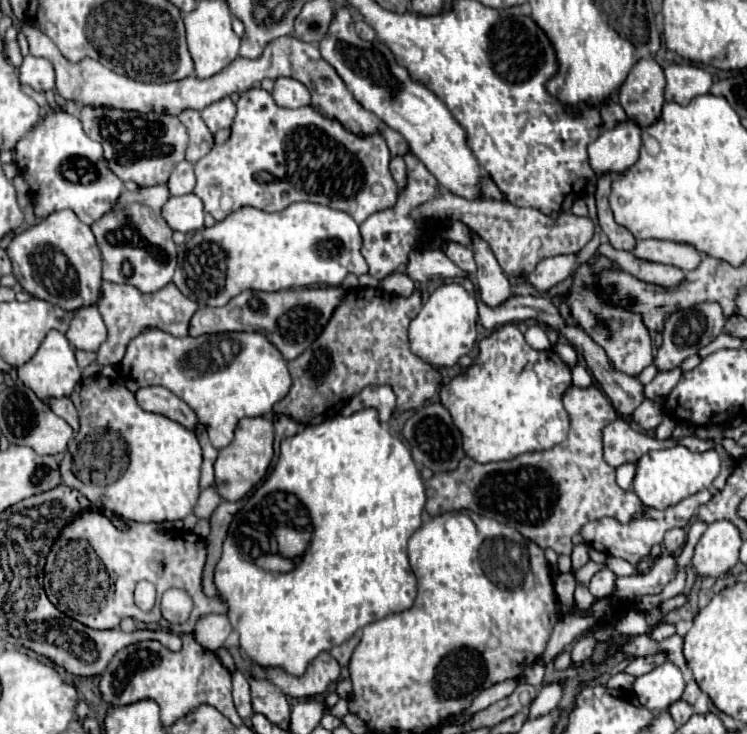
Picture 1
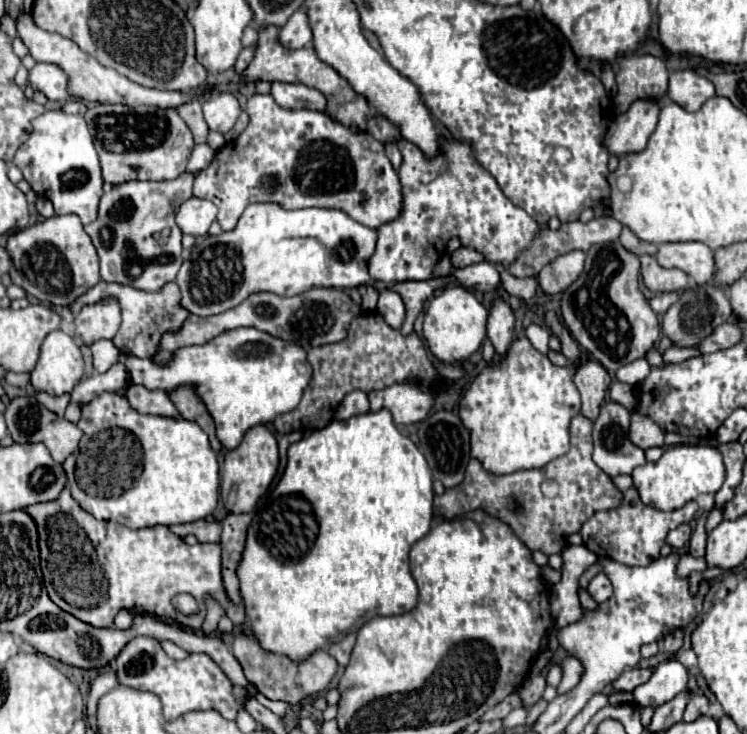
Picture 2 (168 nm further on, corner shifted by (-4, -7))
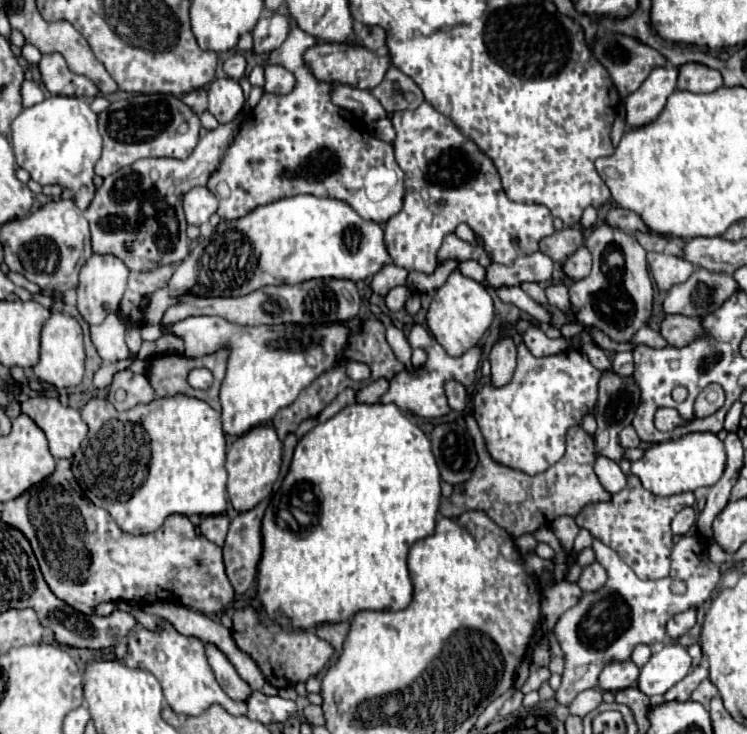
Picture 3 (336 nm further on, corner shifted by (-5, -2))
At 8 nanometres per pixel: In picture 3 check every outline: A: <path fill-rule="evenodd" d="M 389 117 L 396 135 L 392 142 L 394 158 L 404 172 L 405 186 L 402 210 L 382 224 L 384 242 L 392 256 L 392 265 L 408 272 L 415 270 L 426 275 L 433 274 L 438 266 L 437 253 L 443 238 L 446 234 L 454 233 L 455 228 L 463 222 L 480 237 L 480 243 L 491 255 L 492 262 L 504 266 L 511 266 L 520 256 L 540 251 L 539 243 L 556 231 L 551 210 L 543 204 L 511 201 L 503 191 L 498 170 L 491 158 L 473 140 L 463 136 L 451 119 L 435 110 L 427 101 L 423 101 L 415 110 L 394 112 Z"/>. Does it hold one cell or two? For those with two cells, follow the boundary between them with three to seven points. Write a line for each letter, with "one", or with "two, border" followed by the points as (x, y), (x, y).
A: one

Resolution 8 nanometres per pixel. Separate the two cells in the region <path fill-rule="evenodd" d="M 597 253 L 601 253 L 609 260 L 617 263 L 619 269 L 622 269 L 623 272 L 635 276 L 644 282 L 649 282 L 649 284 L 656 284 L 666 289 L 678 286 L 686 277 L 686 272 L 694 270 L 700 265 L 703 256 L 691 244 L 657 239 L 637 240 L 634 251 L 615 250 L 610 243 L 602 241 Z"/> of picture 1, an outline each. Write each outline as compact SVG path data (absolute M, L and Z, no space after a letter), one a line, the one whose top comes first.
M657 239L637 240L633 253L638 259L675 266L685 273L699 266L703 256L691 244Z
M602 241L597 253L601 253L609 260L617 263L619 269L622 269L623 272L635 276L644 282L649 282L649 284L656 284L666 289L678 286L686 277L685 272L680 268L638 259L634 256L633 251L615 250L606 241Z

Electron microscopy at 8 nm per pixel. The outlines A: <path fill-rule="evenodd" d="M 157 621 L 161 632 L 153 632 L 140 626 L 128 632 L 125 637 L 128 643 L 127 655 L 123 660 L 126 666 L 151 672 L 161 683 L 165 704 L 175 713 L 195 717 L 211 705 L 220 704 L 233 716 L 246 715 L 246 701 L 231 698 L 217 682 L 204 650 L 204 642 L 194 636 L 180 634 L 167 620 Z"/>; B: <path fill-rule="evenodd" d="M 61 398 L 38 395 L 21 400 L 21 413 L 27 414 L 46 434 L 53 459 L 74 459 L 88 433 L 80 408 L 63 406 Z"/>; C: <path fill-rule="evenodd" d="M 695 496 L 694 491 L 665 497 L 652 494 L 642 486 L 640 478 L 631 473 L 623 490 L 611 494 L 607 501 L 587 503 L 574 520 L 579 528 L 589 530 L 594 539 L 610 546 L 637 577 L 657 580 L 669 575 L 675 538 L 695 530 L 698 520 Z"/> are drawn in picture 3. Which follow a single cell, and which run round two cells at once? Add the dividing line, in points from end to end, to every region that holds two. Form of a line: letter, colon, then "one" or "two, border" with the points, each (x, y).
A: one
B: one
C: two, border (694, 507), (691, 505), (683, 507), (670, 521), (669, 527), (675, 537)

